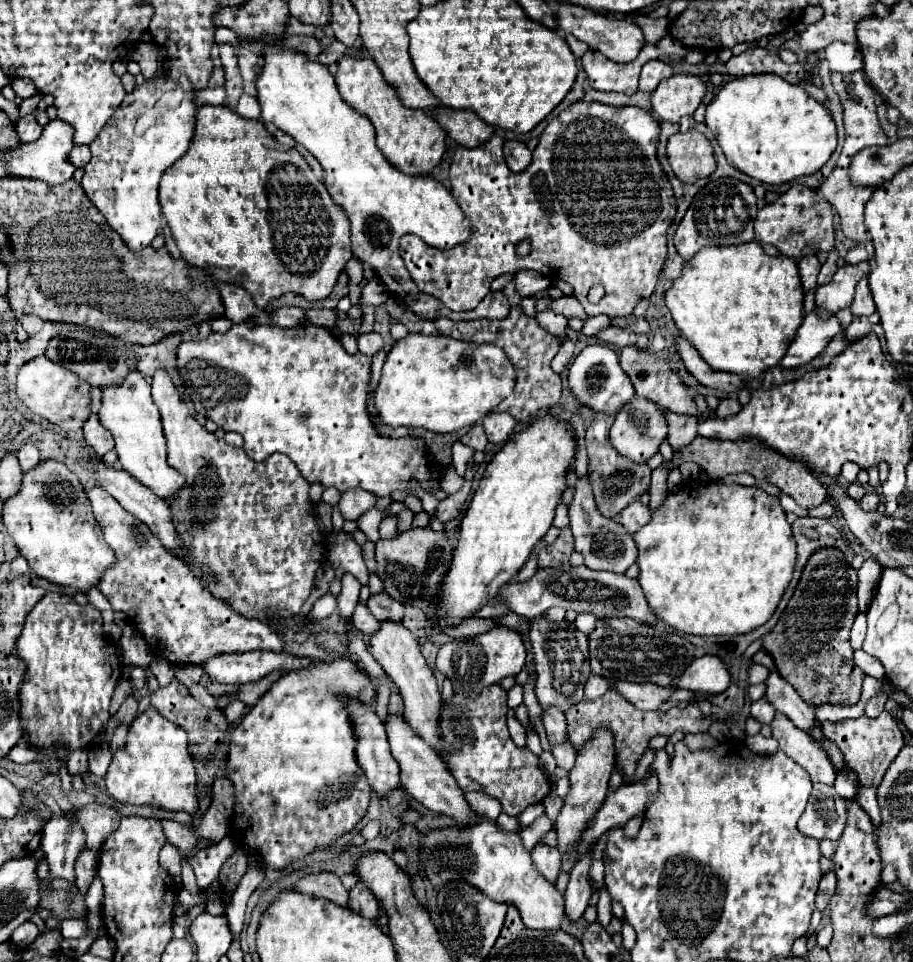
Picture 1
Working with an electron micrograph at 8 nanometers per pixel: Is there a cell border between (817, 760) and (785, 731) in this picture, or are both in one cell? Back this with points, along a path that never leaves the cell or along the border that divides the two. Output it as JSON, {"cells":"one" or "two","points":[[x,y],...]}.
{"cells":"one","points":[[816,758]]}

